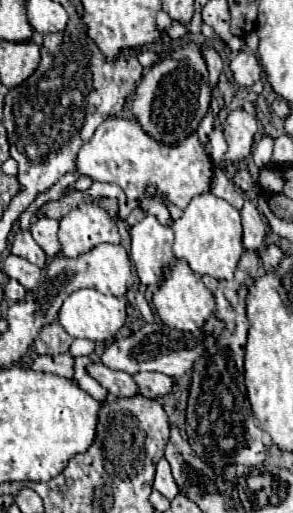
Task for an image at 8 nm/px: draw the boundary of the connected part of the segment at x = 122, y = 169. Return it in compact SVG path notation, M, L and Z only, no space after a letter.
M108 117L96 129L94 137L80 147L76 171L80 177L90 177L92 181L120 185L128 199L144 197L146 187L154 183L170 203L184 209L194 195L212 189L214 163L206 151L206 145L200 143L198 133L184 137L184 141L178 141L176 145L164 145L154 137L148 137L136 119Z

